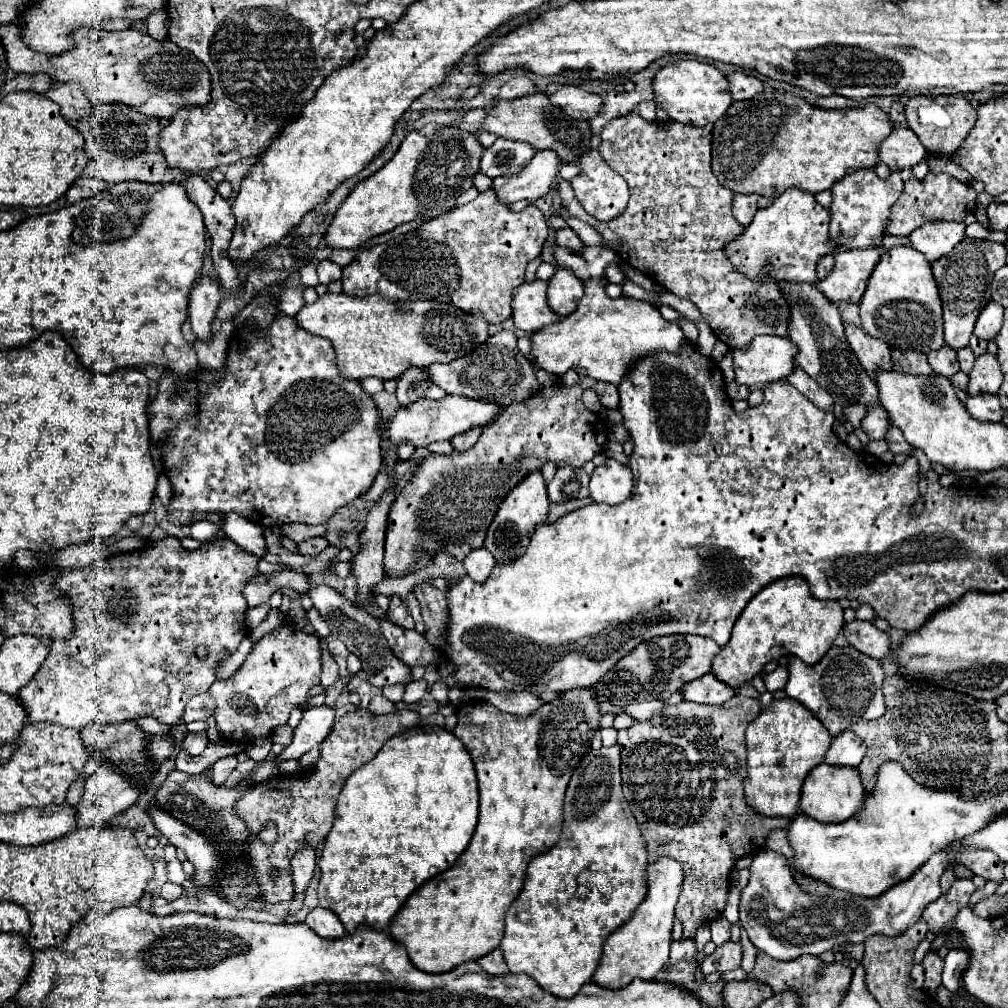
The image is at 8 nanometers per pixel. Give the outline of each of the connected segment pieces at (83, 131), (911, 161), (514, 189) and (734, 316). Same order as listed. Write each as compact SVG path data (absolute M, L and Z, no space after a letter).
M102 103L92 107L92 113L94 115L88 115L88 119L80 119L80 123L74 125L86 141L84 177L102 179L106 183L130 179L160 183L164 179L168 165L164 163L164 153L160 153L158 147L158 137L164 127L160 119L148 119L134 107L124 107L124 103Z
M898 125L880 143L880 161L884 161L892 171L912 169L924 159L928 159L928 149L920 143L916 133L908 127Z
M538 151L528 167L510 177L496 177L492 189L498 193L500 201L514 203L520 199L538 199L544 197L560 171L562 159L556 157L556 151Z
M634 111L624 117L612 119L602 131L600 153L604 161L624 177L630 189L630 201L624 213L608 223L598 221L596 217L588 215L584 207L574 197L574 191L568 181L560 181L558 193L562 205L568 213L588 225L592 225L606 241L610 249L630 267L648 275L654 283L664 287L666 291L674 293L676 297L692 301L702 319L710 325L714 335L724 341L732 351L746 347L756 335L778 335L788 337L788 323L790 323L790 307L774 281L754 283L746 279L742 273L734 271L730 261L726 259L722 247L744 231L744 225L736 223L732 215L732 191L722 187L712 173L712 123L708 127L684 127L684 123L676 121L656 121L646 123Z

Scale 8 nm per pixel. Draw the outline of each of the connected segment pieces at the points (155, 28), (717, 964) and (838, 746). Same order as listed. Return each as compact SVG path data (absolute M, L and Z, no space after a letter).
M156 13L148 17L148 35L156 41L168 39L168 17L166 13Z
M728 941L728 943L720 945L712 955L708 955L700 963L700 969L702 969L702 975L716 973L716 971L724 973L728 969L740 967L740 961L742 961L742 945Z
M844 731L838 737L834 737L828 753L826 753L826 763L828 765L846 765L846 767L858 767L862 757L866 755L864 741L852 731Z

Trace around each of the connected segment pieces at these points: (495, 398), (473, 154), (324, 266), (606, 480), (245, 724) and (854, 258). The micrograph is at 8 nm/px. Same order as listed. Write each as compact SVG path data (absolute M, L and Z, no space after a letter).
M498 331L486 339L476 351L470 355L464 355L452 363L434 363L428 367L428 377L442 387L448 395L464 395L470 399L480 399L480 401L492 401L502 407L514 403L514 401L524 401L532 397L540 387L534 375L532 363L520 353L516 345L518 337L514 331Z
M452 125L436 129L432 137L410 131L396 155L380 171L360 181L342 201L328 227L326 243L334 249L352 249L406 221L446 213L472 187L482 151L476 135Z
M322 259L318 263L318 269L316 271L318 271L318 281L324 283L324 285L328 285L330 281L338 281L340 275L342 275L340 267L334 261L330 261L330 259Z
M606 459L606 463L596 467L590 475L590 497L598 503L618 505L628 499L632 487L634 475L630 467L614 459Z
M294 625L264 635L240 669L230 679L216 681L208 691L216 701L214 717L222 739L244 745L254 739L270 737L276 727L288 723L292 709L306 701L310 689L320 687L320 673L322 653L316 635L308 635Z
M854 249L854 251L838 251L834 271L826 275L826 279L816 281L816 289L824 293L824 297L832 303L852 301L858 303L866 289L868 275L878 263L882 249Z

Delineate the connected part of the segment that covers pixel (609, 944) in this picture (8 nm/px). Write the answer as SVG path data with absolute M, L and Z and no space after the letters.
M660 857L656 863L648 865L646 877L648 877L646 899L638 905L638 911L632 915L632 919L622 927L618 927L604 943L602 959L592 981L606 989L622 989L636 977L644 981L654 981L656 973L668 963L674 907L680 897L682 881L684 881L682 865L670 857Z

